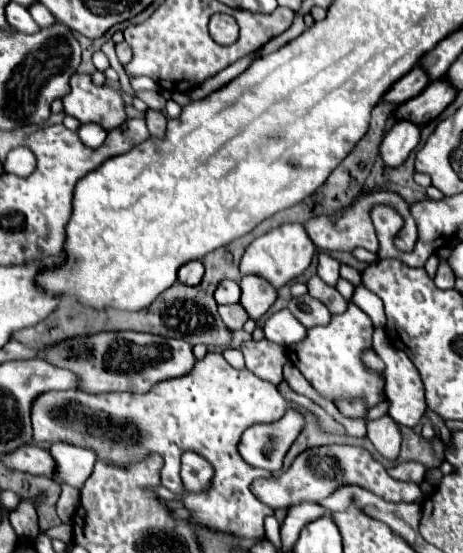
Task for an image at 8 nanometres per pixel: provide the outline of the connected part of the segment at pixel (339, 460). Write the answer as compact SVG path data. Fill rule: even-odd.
M348 444L308 448L292 462L292 466L280 478L254 482L252 490L254 490L254 496L258 496L262 502L266 502L270 508L276 510L276 508L290 508L302 502L318 504L320 500L328 498L332 492L336 492L342 486L360 486L380 496L386 502L418 502L424 498L418 484L390 478L386 468L378 460L374 460L368 450L360 446L348 446Z

